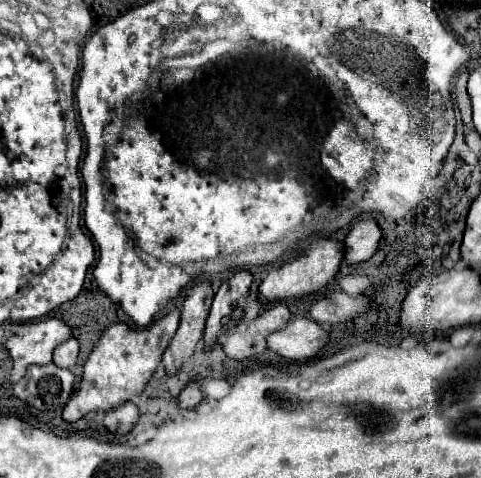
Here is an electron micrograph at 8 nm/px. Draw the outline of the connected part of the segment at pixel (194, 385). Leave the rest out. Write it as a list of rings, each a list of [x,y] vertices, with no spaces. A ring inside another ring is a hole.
[[[190,381],[190,383],[182,389],[182,393],[178,395],[178,405],[180,405],[182,409],[194,409],[202,399],[204,399],[204,395],[202,395],[200,381]]]

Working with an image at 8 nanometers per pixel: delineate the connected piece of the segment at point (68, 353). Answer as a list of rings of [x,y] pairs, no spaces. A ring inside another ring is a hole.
[[[66,341],[62,345],[58,345],[58,349],[54,349],[54,363],[62,369],[72,369],[78,361],[78,341]]]

